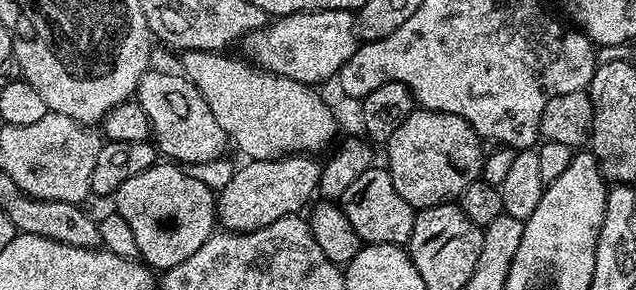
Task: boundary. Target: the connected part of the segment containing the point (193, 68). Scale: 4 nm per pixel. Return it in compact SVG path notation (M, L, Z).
M184 50L181 70L199 89L209 110L217 116L217 124L246 159L259 161L297 153L318 154L332 142L337 120L326 100L315 91L318 89L289 80L289 76L262 70L242 57L227 56L213 50Z

